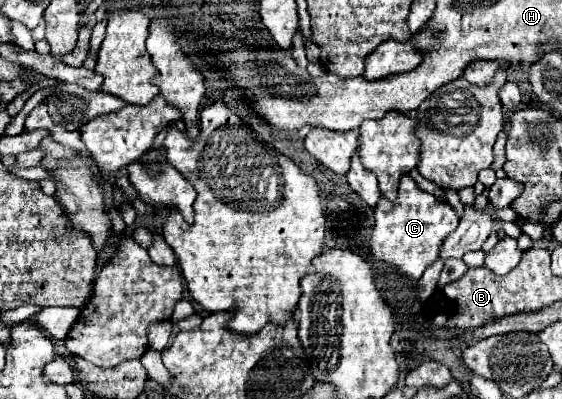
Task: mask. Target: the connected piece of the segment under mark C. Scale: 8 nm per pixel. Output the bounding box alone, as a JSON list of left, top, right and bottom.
[369,175,457,279]

